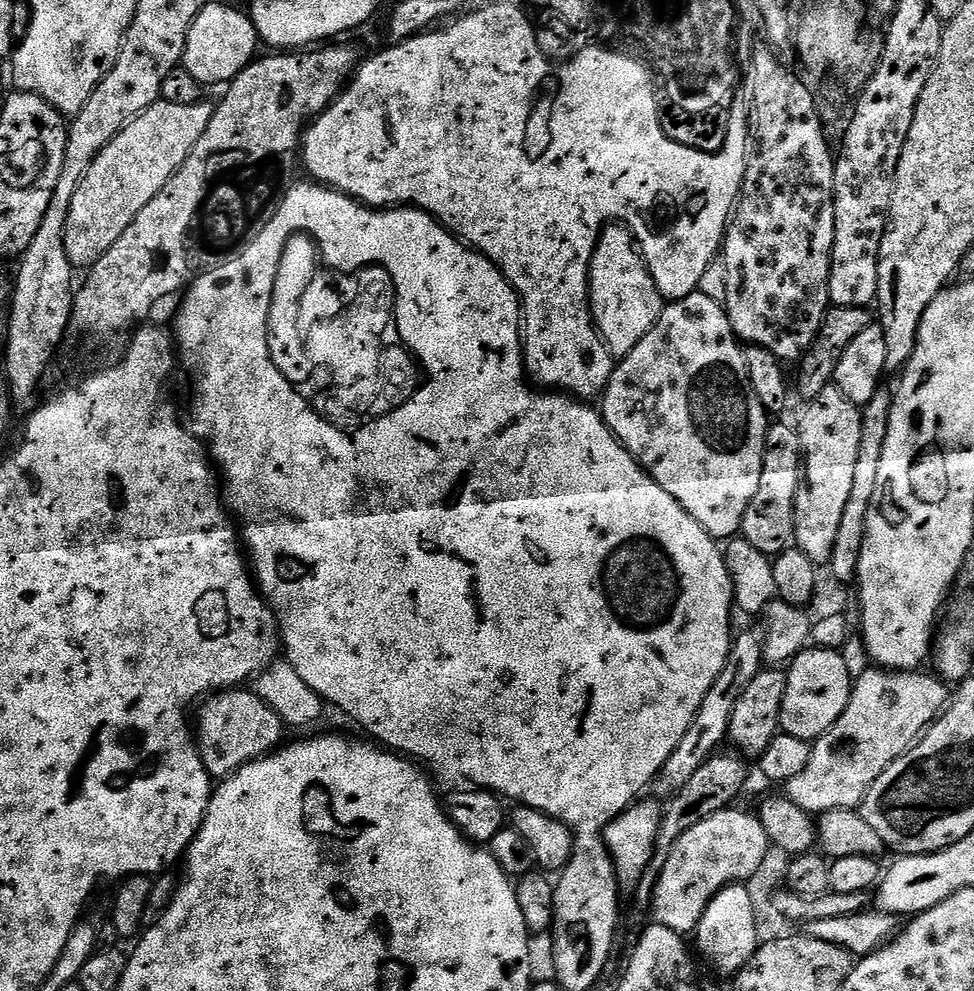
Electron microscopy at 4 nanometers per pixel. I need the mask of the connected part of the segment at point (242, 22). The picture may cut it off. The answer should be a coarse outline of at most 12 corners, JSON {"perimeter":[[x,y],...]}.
{"perimeter":[[210,2],[190,26],[182,67],[227,86],[257,59],[252,17]]}

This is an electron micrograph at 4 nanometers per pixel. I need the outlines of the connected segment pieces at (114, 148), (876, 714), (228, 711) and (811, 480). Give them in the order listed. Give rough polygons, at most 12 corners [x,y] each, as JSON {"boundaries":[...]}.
{"boundaries":[[[163,102],[94,158],[66,258],[87,270],[170,182],[213,105]],[[868,666],[787,781],[810,814],[859,809],[948,707],[939,675]],[[255,691],[209,695],[194,735],[208,775],[227,780],[286,740]],[[829,386],[798,431],[796,543],[832,559],[862,446],[861,409]]]}

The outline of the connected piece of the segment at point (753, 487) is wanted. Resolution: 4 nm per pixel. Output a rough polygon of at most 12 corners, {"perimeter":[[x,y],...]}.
{"perimeter":[[671,301],[604,421],[710,535],[762,482],[770,413],[724,305]]}

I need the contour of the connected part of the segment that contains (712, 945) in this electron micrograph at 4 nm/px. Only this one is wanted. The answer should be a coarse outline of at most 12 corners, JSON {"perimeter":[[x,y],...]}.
{"perimeter":[[747,885],[708,903],[694,933],[720,972],[739,974],[762,943]]}

